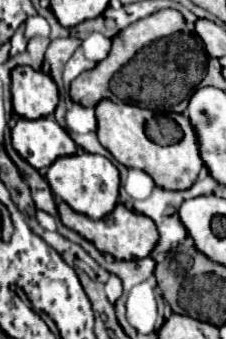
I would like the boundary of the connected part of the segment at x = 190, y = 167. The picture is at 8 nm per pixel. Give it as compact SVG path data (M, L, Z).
M103 99L97 107L97 135L99 135L99 143L125 167L129 169L141 169L147 175L153 177L153 181L163 187L163 189L171 189L171 191L183 191L189 189L201 167L203 161L197 153L197 137L193 133L193 127L189 125L189 119L182 114L171 113L171 116L183 129L183 139L169 145L169 147L161 147L155 145L147 139L145 135L145 123L147 119L151 119L151 111L149 109L141 109L137 105L127 105L127 103L113 103L109 99Z

